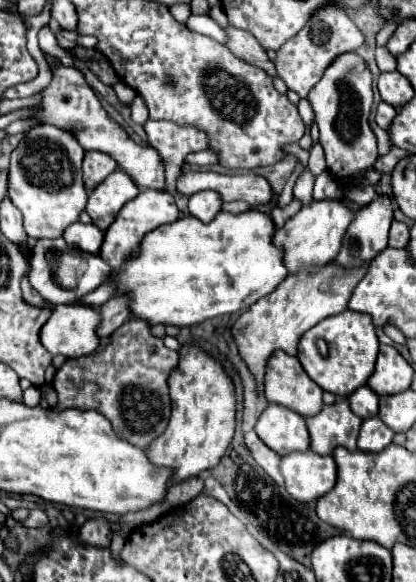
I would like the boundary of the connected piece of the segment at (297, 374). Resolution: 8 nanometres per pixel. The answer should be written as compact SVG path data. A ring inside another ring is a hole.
M275 351L265 367L265 397L303 417L317 415L323 407L323 389L307 377L297 357Z

